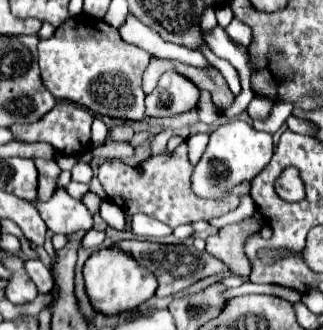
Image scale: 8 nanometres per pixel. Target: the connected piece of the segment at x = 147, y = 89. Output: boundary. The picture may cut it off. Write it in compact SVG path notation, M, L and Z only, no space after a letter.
M154 58L150 62L150 66L146 68L144 72L144 94L150 94L154 90L154 86L158 84L158 76L162 74L162 68L170 68L172 64L178 64L178 62L170 62L170 60L158 60Z

